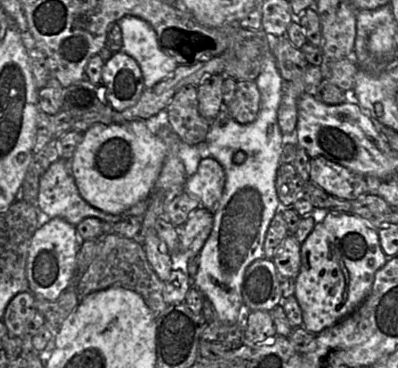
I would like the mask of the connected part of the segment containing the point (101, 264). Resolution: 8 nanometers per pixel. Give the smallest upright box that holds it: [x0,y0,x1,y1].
[76,232,168,319]

